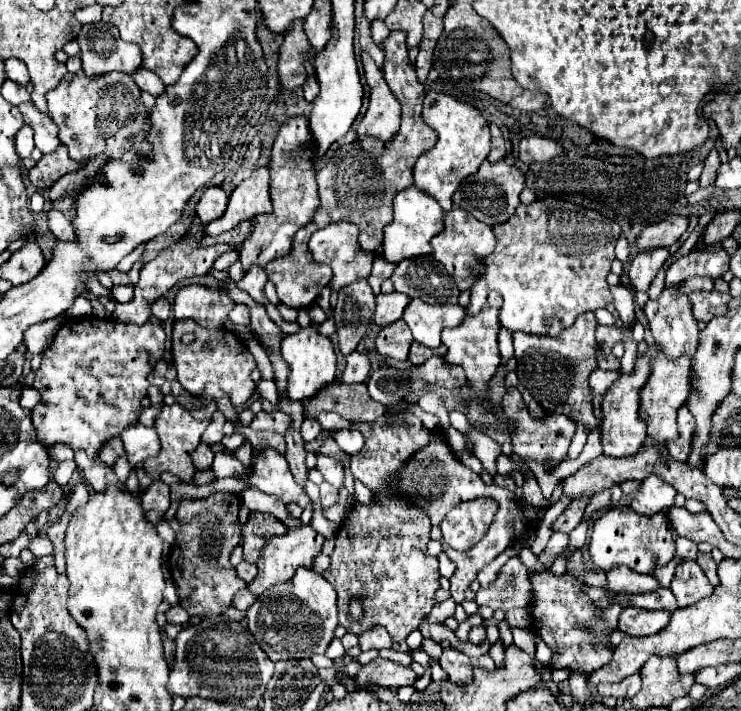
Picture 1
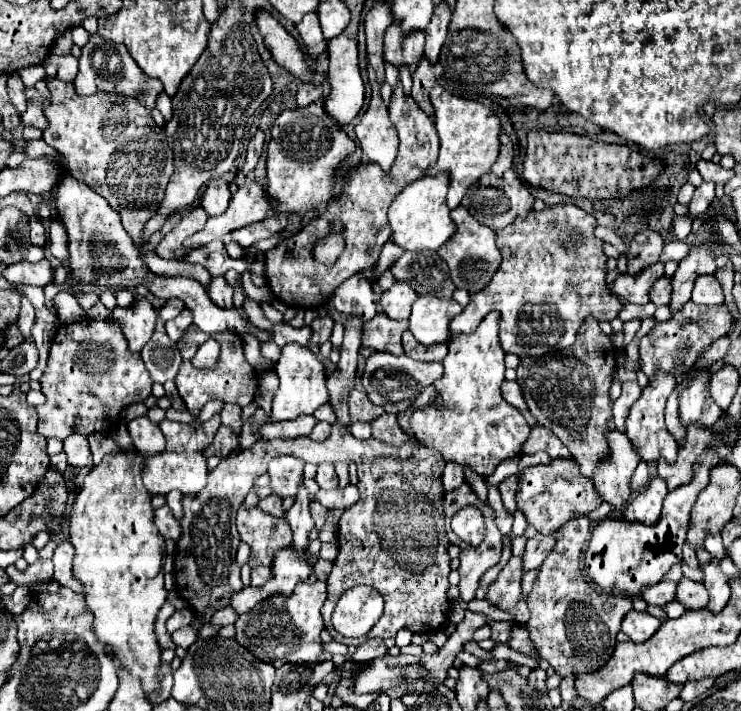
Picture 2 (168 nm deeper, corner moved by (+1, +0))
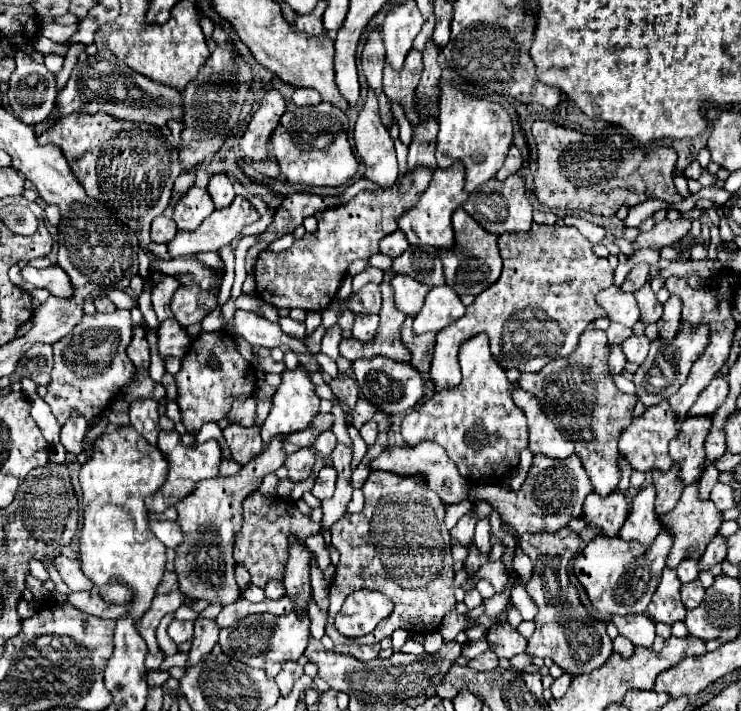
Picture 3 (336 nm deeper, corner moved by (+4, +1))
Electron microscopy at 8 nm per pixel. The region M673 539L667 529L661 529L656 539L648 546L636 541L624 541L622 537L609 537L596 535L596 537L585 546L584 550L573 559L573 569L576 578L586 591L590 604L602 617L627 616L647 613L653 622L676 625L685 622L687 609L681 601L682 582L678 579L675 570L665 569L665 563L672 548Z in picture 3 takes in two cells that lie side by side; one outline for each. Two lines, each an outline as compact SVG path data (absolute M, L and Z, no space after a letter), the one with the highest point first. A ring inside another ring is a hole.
M661 529L656 539L648 546L636 541L624 541L622 537L609 537L598 534L573 559L573 572L580 584L582 584L588 598L590 598L590 604L602 617L611 618L616 615L627 616L647 613L650 599L652 599L656 588L658 588L658 583L660 583L661 577L663 577L663 570L665 570L665 563L669 549L672 548L672 543L671 533L668 533L667 529Z
M663 570L663 577L647 607L647 615L653 622L668 626L685 622L687 609L681 601L681 586L675 570Z

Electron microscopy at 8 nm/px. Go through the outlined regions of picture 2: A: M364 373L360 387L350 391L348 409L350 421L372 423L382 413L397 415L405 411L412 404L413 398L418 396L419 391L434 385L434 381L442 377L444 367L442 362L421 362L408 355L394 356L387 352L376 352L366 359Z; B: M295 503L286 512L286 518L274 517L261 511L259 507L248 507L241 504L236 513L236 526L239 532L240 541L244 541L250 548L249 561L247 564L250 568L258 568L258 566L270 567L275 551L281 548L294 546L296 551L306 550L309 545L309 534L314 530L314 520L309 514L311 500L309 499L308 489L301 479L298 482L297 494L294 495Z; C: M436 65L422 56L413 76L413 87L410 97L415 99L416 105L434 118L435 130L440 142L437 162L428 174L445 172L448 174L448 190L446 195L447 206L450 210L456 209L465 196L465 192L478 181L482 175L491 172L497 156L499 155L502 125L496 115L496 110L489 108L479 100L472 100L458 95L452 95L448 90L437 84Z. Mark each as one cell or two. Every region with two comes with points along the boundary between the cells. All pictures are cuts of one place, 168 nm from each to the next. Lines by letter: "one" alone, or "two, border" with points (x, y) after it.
A: two, border (360, 388), (375, 404), (378, 404), (385, 411)
B: two, border (286, 518), (285, 520), (292, 532), (292, 545)
C: two, border (436, 83), (428, 93), (433, 110), (432, 115)

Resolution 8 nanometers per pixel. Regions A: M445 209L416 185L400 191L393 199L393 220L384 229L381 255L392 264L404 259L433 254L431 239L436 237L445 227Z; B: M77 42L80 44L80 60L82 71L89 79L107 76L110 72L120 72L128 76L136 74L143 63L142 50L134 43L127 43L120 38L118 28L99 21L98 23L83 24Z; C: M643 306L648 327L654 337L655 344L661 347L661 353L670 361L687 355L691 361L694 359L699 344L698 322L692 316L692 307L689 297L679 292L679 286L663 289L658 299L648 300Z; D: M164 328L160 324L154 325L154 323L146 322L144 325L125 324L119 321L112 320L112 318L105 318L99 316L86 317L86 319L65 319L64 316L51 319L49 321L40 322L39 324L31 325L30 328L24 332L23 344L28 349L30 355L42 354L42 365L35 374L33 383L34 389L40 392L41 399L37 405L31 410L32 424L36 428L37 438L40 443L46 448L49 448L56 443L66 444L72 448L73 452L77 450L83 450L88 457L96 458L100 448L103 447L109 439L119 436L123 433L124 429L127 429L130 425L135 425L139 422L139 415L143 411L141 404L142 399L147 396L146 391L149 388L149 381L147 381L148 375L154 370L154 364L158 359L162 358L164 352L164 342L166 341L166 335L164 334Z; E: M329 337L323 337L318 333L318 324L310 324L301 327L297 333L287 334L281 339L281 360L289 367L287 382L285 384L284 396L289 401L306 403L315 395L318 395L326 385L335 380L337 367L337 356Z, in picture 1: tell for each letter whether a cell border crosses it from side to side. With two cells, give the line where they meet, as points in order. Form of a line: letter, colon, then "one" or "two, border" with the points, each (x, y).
A: one
B: one
C: one
D: two, border (64, 318), (52, 337), (51, 343), (40, 353)
E: one

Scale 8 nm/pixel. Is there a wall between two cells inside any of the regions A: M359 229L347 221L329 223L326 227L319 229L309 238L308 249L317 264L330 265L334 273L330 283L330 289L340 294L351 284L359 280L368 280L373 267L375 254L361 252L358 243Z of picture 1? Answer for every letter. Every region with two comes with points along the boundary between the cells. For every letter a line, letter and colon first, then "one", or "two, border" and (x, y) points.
A: one

